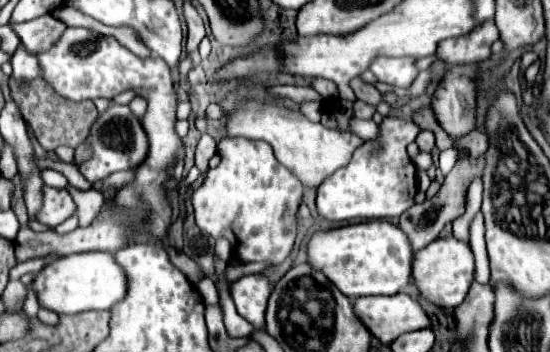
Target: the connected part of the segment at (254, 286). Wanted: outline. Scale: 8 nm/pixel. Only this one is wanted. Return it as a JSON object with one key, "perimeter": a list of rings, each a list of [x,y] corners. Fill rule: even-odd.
{"perimeter":[[[245,275],[229,285],[229,293],[237,307],[237,313],[261,329],[267,299],[271,293],[267,279],[261,275]]]}

